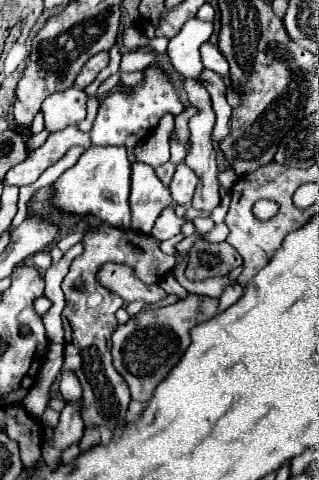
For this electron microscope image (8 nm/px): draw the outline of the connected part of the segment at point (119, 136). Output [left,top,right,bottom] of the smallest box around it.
[91,65,183,164]

